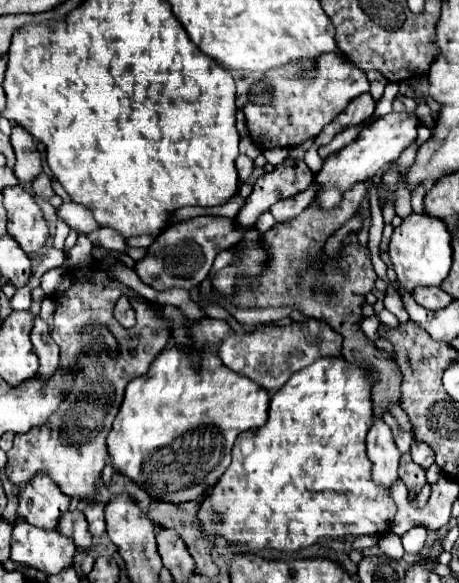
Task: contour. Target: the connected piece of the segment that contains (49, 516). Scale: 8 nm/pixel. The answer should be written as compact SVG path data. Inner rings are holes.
M36 475L18 495L18 517L40 529L56 529L68 507L70 497L48 475Z

